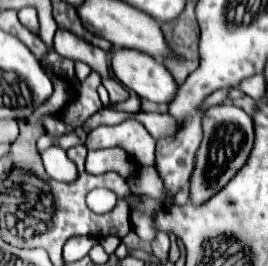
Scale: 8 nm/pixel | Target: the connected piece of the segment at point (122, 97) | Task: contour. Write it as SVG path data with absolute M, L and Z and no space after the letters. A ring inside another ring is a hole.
M110 77L108 81L104 81L104 87L106 87L108 93L110 93L110 101L118 103L118 101L126 101L126 99L128 99L128 91L126 91L114 77Z

